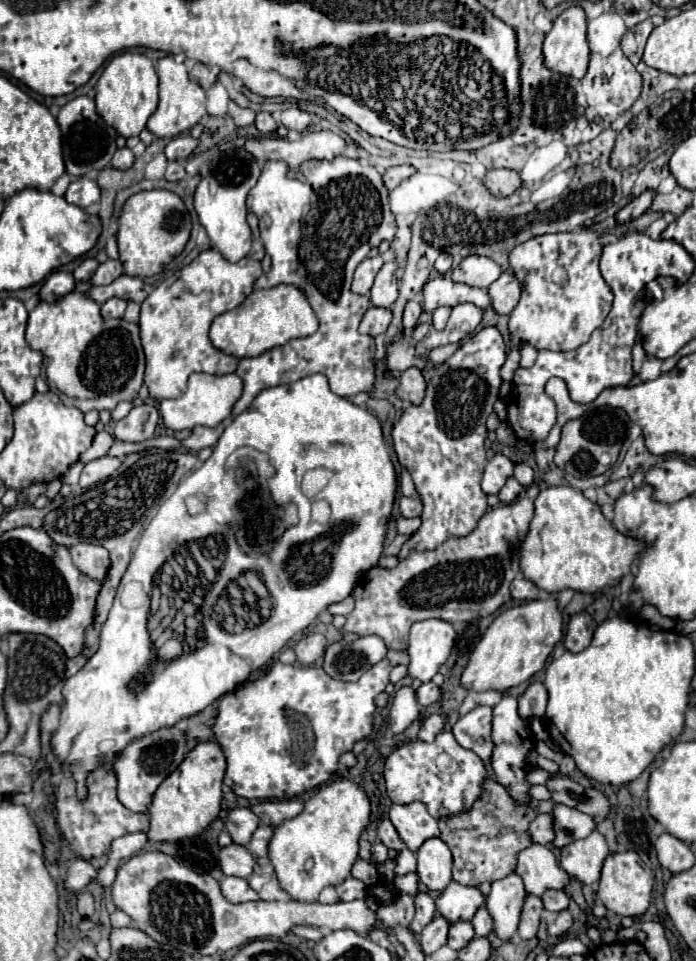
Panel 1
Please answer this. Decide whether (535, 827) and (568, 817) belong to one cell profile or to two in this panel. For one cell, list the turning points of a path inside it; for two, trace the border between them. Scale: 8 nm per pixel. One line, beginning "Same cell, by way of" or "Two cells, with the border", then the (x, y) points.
Two cells, with the border (551, 813), (551, 819), (553, 819), (554, 829), (554, 841), (552, 842), (552, 848)

